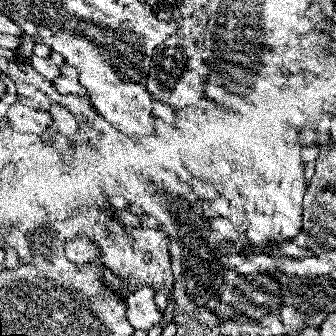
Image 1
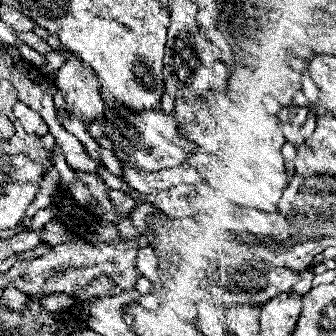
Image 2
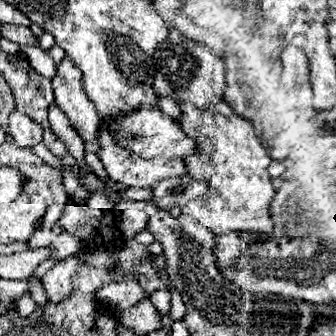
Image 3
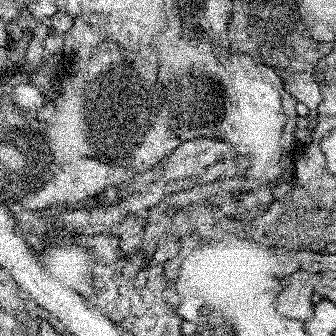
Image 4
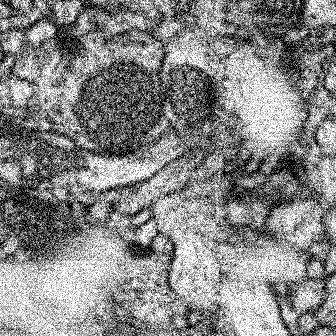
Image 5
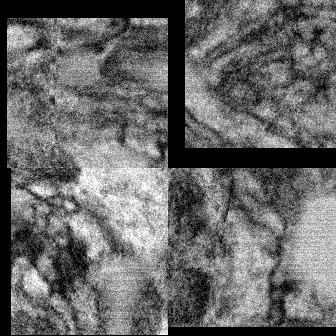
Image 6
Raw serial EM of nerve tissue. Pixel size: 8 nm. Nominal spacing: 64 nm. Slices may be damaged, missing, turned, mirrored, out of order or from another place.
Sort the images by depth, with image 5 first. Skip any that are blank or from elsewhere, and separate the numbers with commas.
5, 4, 6, 2, 3, 1

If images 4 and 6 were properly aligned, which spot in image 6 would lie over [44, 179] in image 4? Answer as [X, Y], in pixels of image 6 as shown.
[220, 19]

